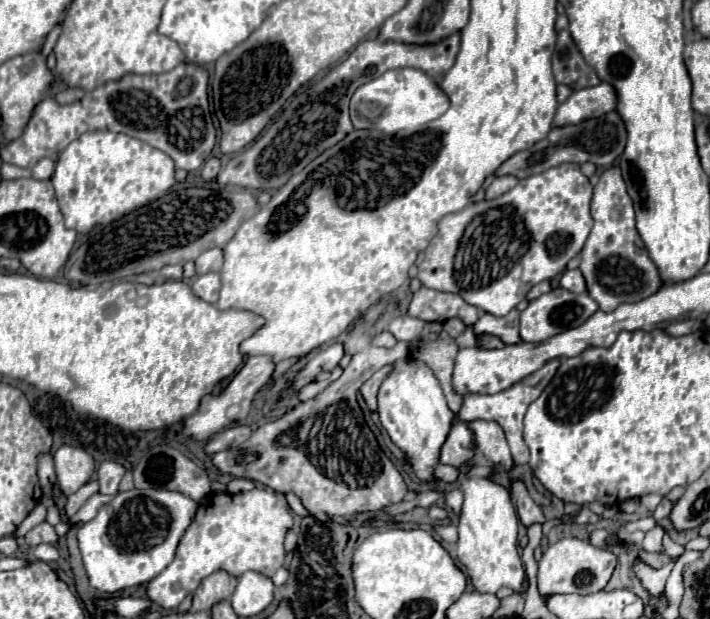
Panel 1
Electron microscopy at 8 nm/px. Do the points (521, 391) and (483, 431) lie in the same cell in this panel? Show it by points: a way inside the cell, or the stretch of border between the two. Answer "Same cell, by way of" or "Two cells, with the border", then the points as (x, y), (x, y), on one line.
Two cells, with the border (463, 422), (487, 420), (500, 424), (508, 441), (513, 465)

